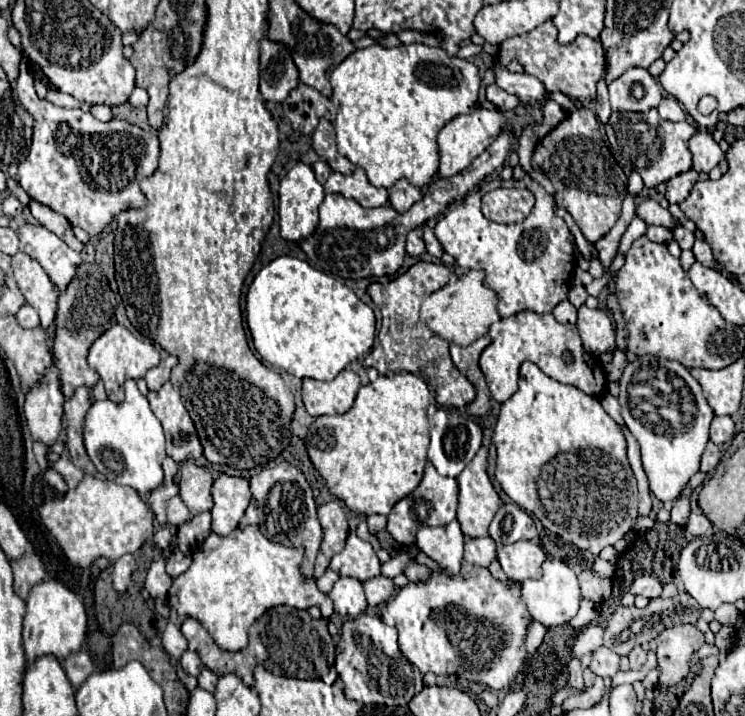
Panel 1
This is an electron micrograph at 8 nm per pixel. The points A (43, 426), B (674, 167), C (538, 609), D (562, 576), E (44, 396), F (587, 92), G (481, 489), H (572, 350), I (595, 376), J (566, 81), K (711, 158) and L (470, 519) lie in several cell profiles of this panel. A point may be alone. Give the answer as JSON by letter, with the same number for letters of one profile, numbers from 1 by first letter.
{"A":1,"B":2,"C":3,"D":3,"E":1,"F":4,"G":5,"H":6,"I":6,"J":4,"K":7,"L":5}

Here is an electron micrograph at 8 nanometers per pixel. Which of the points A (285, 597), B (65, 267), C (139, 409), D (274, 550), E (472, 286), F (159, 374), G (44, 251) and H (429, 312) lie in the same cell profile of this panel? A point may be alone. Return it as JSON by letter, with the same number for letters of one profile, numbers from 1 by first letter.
{"A":1,"B":2,"C":3,"D":1,"E":4,"F":5,"G":2,"H":4}

